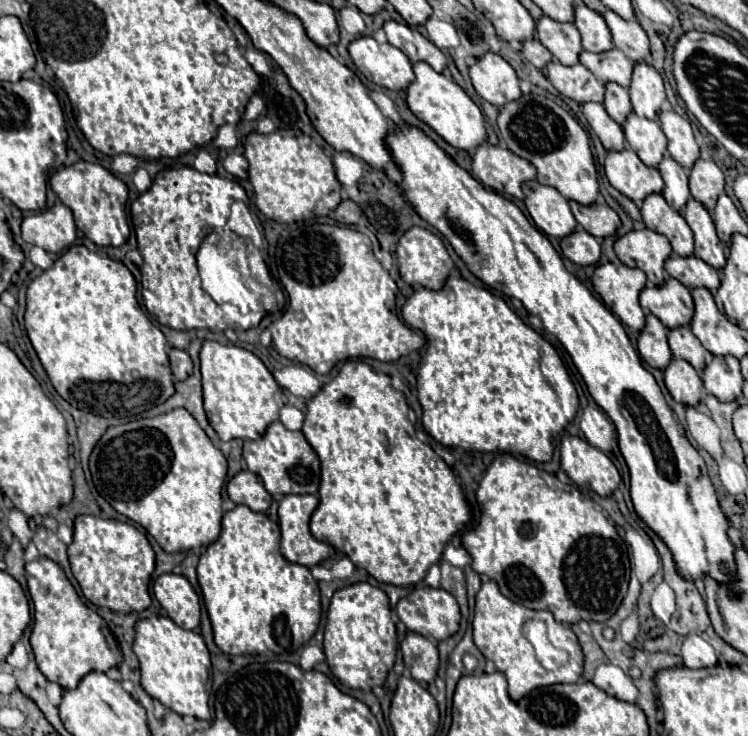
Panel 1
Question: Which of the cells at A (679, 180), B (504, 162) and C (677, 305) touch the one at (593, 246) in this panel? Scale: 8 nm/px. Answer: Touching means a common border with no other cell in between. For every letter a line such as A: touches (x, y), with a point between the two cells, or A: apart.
A: apart
B: apart
C: apart

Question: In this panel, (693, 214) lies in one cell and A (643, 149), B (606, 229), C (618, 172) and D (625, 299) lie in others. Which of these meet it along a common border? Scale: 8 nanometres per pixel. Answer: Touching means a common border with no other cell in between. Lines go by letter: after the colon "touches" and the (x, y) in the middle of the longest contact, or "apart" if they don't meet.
A: apart
B: apart
C: apart
D: apart

